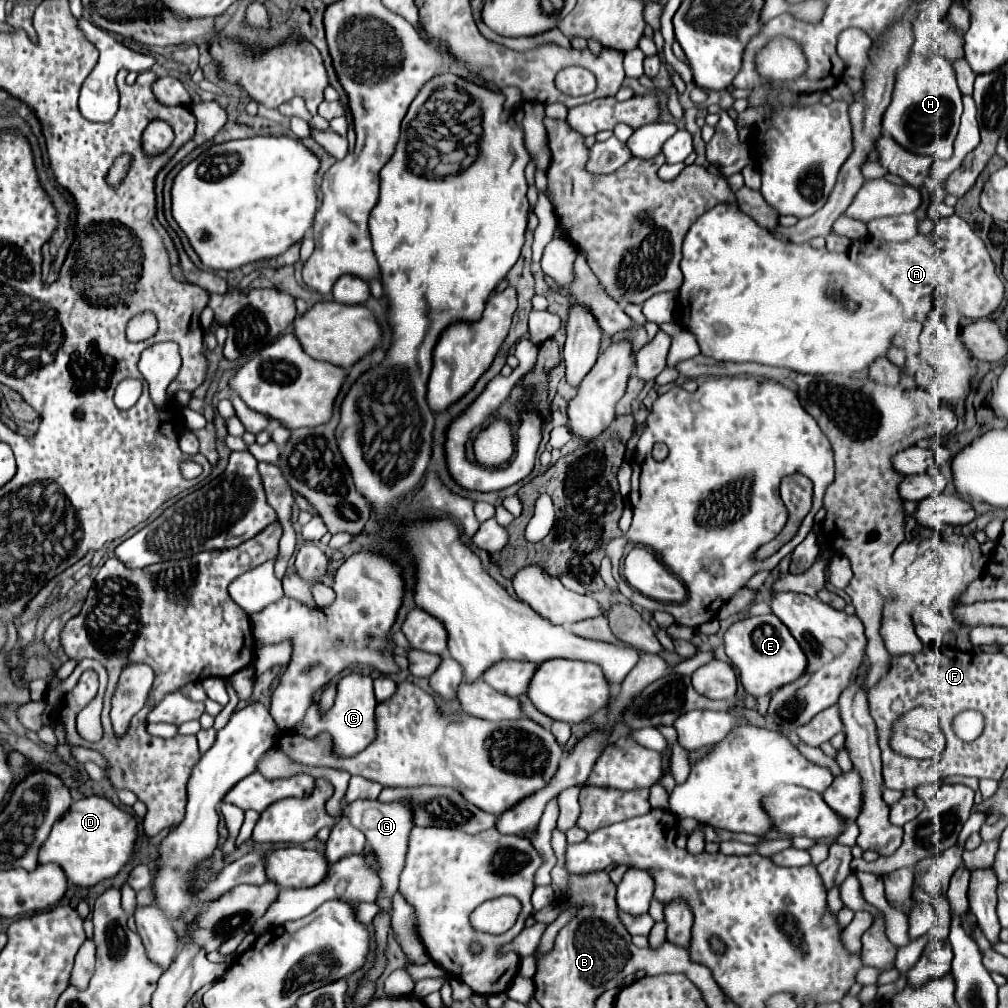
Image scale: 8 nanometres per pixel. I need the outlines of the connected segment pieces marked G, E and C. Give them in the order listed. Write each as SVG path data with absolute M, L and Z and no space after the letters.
M359 799L349 803L343 813L349 817L351 825L357 827L359 831L363 831L363 835L367 837L367 845L375 855L377 861L377 873L383 881L383 889L379 895L379 907L383 911L391 909L391 899L397 893L397 885L399 885L399 873L405 865L405 853L407 853L407 837L409 837L409 829L413 827L413 815L409 805L385 805L381 801L367 801L367 799Z
M773 613L737 621L727 629L723 639L725 639L725 653L731 659L733 667L739 671L741 685L753 697L769 695L781 689L783 685L797 681L799 677L803 677L807 669L807 657L801 651L799 643Z
M349 673L339 681L337 697L329 711L321 711L319 703L313 701L313 705L307 709L301 723L289 731L309 737L309 739L313 739L321 731L329 731L333 735L337 755L343 755L343 757L357 755L361 749L365 749L375 739L375 707L377 707L377 699L373 691L373 679L369 675Z

